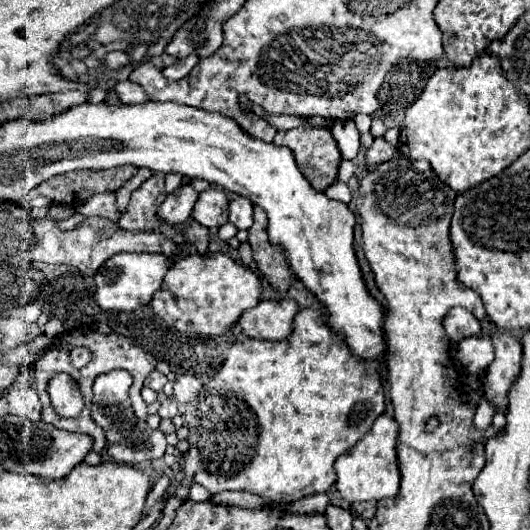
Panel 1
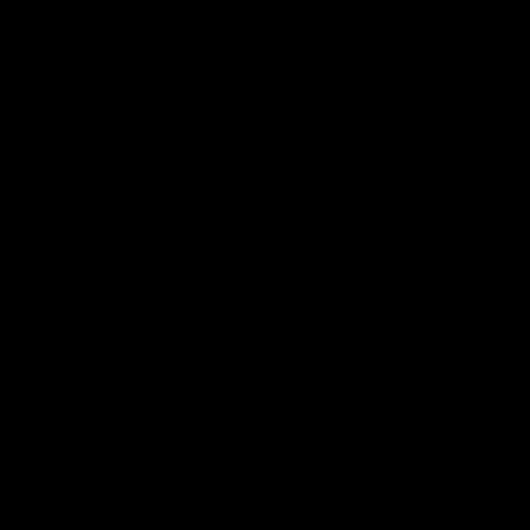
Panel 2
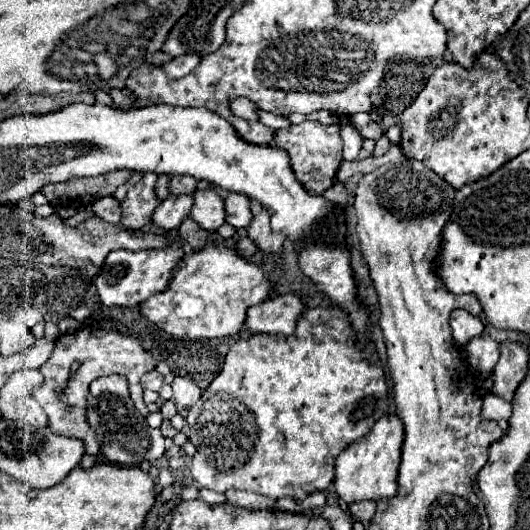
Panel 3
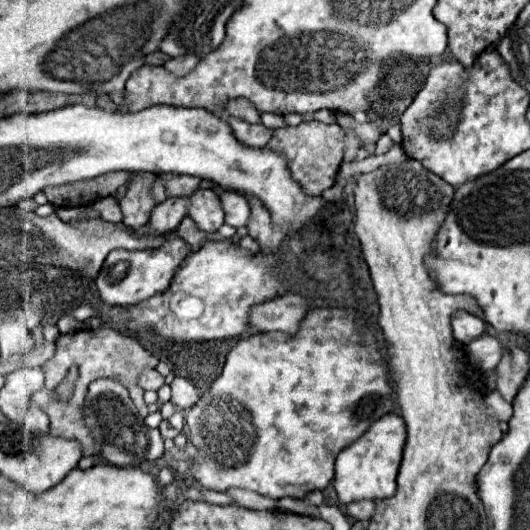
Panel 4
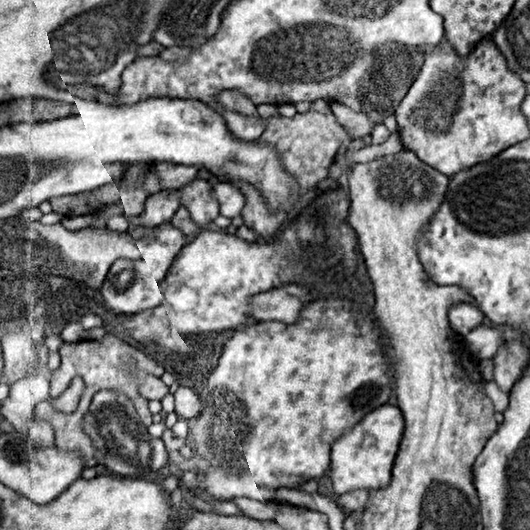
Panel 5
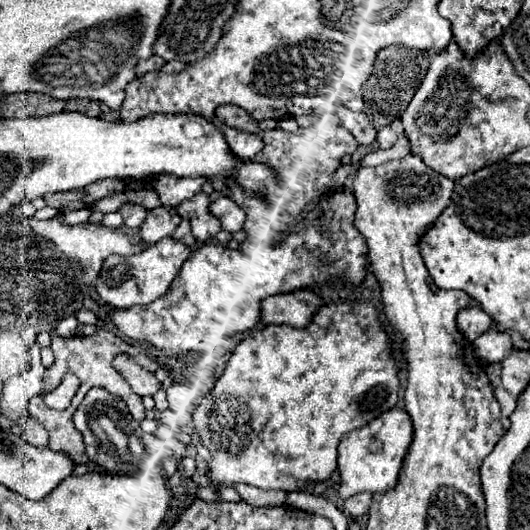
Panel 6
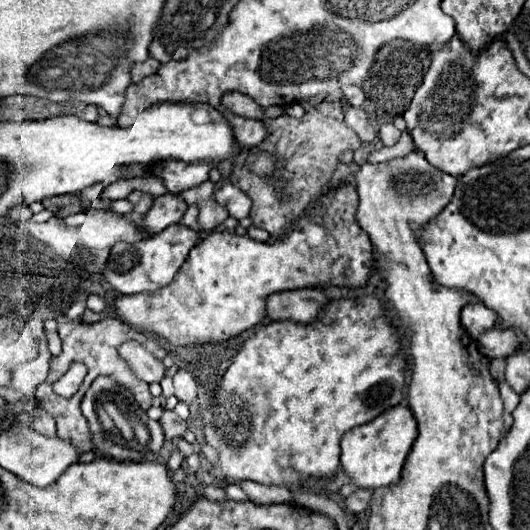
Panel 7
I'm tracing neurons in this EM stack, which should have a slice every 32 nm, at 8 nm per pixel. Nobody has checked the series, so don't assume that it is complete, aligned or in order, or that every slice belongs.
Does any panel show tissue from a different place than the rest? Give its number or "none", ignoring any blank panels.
none

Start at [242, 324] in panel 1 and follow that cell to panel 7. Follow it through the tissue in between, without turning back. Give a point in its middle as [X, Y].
[301, 305]

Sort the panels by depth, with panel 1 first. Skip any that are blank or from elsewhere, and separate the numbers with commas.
1, 3, 4, 5, 6, 7

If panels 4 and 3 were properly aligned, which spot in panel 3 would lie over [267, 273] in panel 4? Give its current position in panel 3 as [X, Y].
[267, 273]

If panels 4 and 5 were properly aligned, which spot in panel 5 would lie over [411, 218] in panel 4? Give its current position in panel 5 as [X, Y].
[406, 209]

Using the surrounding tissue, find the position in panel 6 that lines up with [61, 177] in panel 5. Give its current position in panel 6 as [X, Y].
[54, 173]

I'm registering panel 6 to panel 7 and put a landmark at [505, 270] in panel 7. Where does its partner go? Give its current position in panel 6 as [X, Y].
[502, 273]

